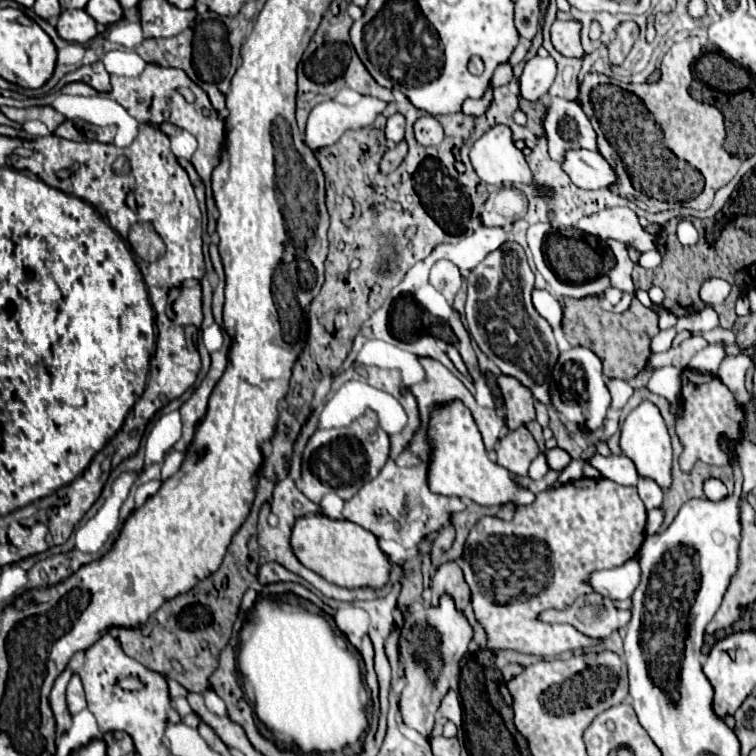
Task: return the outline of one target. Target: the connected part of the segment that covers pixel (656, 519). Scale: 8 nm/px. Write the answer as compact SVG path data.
M662 508L650 510L650 512L648 512L648 524L646 524L646 532L648 532L648 534L654 534L654 532L660 528L662 520L664 520L664 512L662 512Z

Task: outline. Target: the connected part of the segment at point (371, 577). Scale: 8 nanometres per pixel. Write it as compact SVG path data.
M304 514L296 518L290 536L294 556L312 572L320 574L324 580L344 586L344 588L360 588L372 586L380 588L388 580L390 562L386 554L380 550L378 540L372 532L360 528L348 520L330 520L322 514Z

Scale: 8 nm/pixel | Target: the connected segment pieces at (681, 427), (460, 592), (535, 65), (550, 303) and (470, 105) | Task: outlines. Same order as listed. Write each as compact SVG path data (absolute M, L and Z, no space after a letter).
M684 370L682 406L684 406L684 418L676 418L676 432L680 436L680 442L684 444L684 452L680 456L680 470L688 474L696 460L716 466L728 466L728 456L718 446L718 438L738 442L744 428L744 412L742 408L738 408L732 392L718 378L710 374L702 376L692 370Z
M450 560L446 564L440 564L430 578L430 590L432 590L432 604L438 604L438 598L442 594L450 594L456 602L458 610L464 610L464 606L470 602L470 588L464 580L464 574L460 572L460 566Z
M552 56L530 58L520 76L520 96L532 102L532 96L548 94L554 78L556 78L556 62Z
M534 290L532 300L534 300L534 308L538 310L538 314L546 318L548 324L556 330L562 322L562 310L564 310L562 304L548 290Z
M488 86L488 92L484 92L482 98L478 98L478 100L468 98L468 100L462 104L462 112L468 114L468 116L482 116L482 114L488 110L490 102L492 102L492 86Z

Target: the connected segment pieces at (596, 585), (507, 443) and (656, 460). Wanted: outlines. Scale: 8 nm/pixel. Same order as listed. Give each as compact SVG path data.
M628 560L622 566L610 570L596 570L590 574L592 590L610 600L630 598L638 582L640 582L640 566L636 560Z
M520 426L516 430L510 430L504 438L500 438L496 454L496 462L504 466L508 472L516 476L528 476L528 466L540 454L540 450L534 436L526 430L526 426Z
M644 400L640 402L624 420L622 424L622 436L620 436L620 448L622 452L636 464L638 474L656 480L662 488L670 486L670 468L672 468L672 446L670 446L670 434L666 430L664 418L652 402Z

